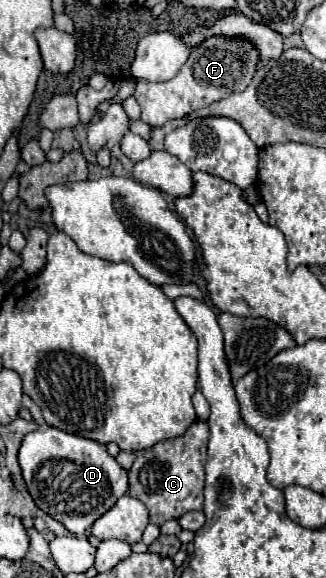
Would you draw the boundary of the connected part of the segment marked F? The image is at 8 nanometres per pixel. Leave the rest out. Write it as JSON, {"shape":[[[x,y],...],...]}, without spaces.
{"shape":[[[212,36],[190,52],[186,64],[172,80],[160,84],[144,80],[136,82],[134,98],[140,104],[142,120],[152,128],[156,128],[168,120],[184,118],[198,108],[224,100],[234,92],[242,92],[250,84],[258,62],[260,62],[258,52],[256,48],[252,48],[252,44],[244,40],[228,40],[224,36]]]}

